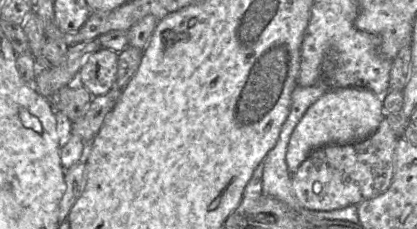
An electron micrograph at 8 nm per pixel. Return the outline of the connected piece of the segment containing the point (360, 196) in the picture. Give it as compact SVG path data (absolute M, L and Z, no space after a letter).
M386 117L370 137L349 145L328 145L315 150L292 175L292 189L308 210L331 211L377 197L390 186L398 138Z

